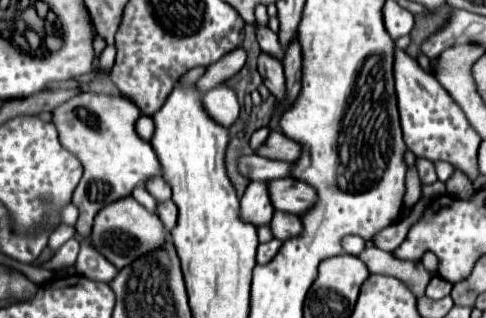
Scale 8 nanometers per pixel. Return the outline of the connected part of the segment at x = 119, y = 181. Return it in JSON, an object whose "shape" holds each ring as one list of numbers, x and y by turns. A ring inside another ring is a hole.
{"shape":[[86,91,74,95,52,111,52,123,58,129,58,139,62,147,70,149,70,153,74,153,84,167,84,175,72,195,72,203,80,211,76,231,82,235,90,233,98,209,130,195,134,187,144,185,150,177,162,175,152,145,138,139,136,135,134,123,138,115,138,107,128,99]]}

